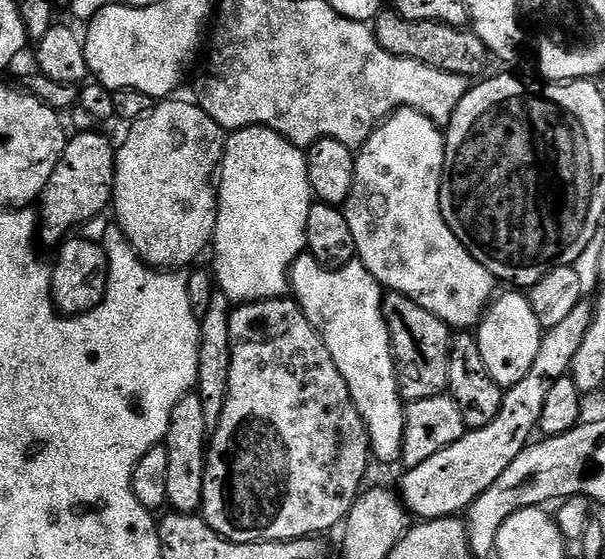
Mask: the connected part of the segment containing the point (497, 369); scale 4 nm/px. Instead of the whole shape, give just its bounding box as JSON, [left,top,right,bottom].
[477,291,545,390]

